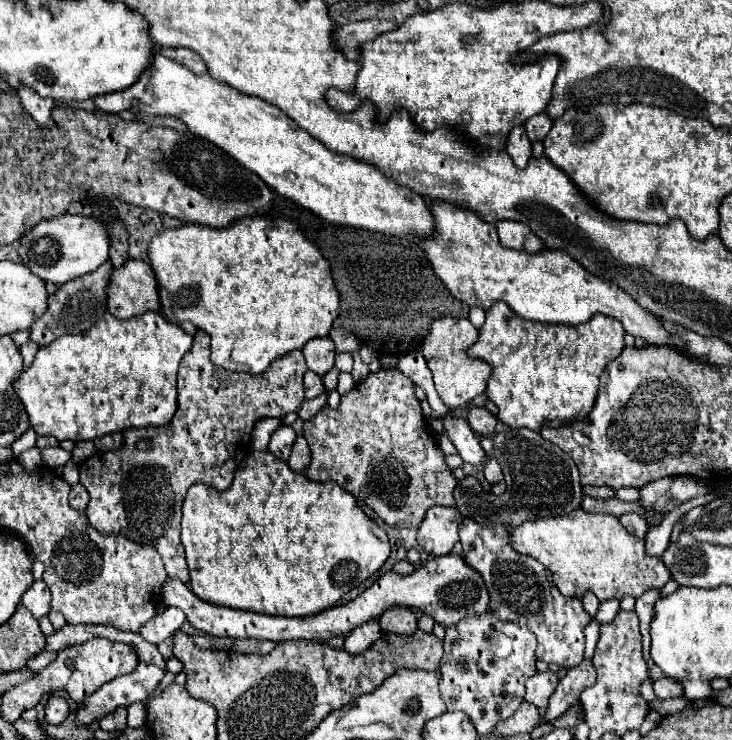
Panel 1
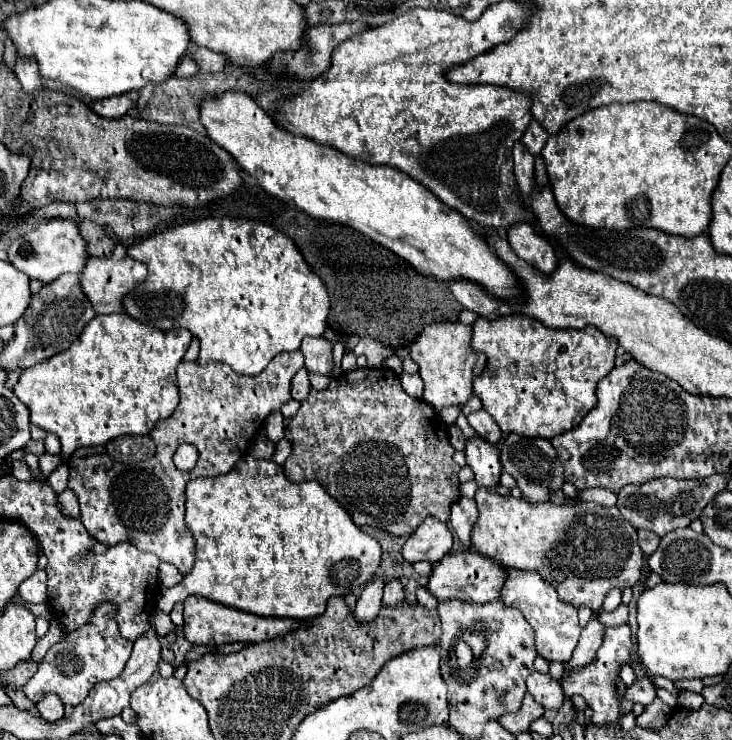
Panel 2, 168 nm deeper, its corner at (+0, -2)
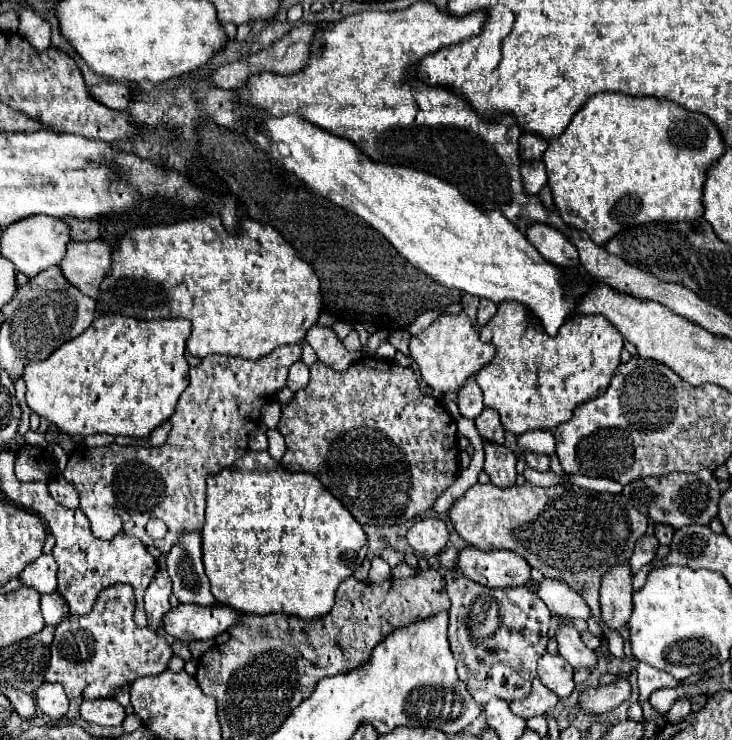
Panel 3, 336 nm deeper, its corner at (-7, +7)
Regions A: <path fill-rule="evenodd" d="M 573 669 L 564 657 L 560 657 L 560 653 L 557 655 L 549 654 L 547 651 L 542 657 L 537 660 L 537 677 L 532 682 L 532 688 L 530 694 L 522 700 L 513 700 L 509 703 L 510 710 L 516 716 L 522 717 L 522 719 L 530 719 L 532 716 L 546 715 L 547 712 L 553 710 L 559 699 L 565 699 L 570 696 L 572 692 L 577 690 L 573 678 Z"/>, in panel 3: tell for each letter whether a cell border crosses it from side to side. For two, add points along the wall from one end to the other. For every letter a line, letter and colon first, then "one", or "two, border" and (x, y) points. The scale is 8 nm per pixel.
A: two, border (536, 677), (548, 688), (559, 698)

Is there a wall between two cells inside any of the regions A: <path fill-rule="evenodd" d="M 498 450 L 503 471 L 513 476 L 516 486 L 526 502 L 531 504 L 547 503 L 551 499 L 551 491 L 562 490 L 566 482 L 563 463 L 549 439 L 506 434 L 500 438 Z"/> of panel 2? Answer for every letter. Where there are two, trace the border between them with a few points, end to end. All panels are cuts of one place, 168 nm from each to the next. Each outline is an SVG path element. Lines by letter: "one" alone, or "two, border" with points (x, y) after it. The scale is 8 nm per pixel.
A: one

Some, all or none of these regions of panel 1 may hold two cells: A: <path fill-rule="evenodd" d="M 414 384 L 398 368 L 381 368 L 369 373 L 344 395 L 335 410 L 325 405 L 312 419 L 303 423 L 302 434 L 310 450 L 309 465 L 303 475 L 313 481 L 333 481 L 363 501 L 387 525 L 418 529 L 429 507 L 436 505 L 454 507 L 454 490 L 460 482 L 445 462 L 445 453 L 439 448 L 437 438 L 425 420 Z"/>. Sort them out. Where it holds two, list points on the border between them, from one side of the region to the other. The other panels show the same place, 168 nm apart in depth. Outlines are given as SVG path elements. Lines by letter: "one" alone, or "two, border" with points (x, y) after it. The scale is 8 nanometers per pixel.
A: one

